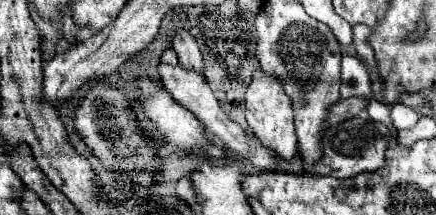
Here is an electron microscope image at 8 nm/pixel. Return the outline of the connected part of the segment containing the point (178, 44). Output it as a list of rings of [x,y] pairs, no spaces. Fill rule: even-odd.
[[[179,29],[171,39],[169,39],[169,47],[179,55],[179,63],[183,67],[193,67],[195,71],[203,71],[203,57],[201,51],[193,39],[193,35],[189,35],[185,29]]]

